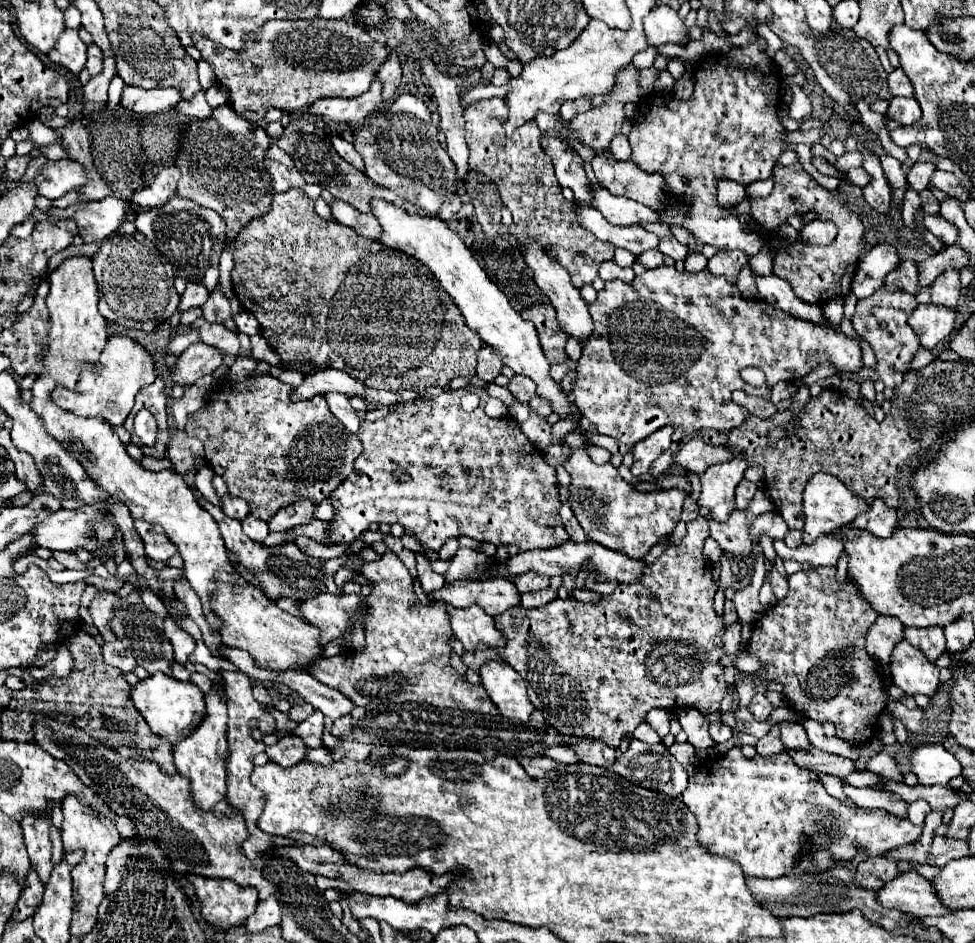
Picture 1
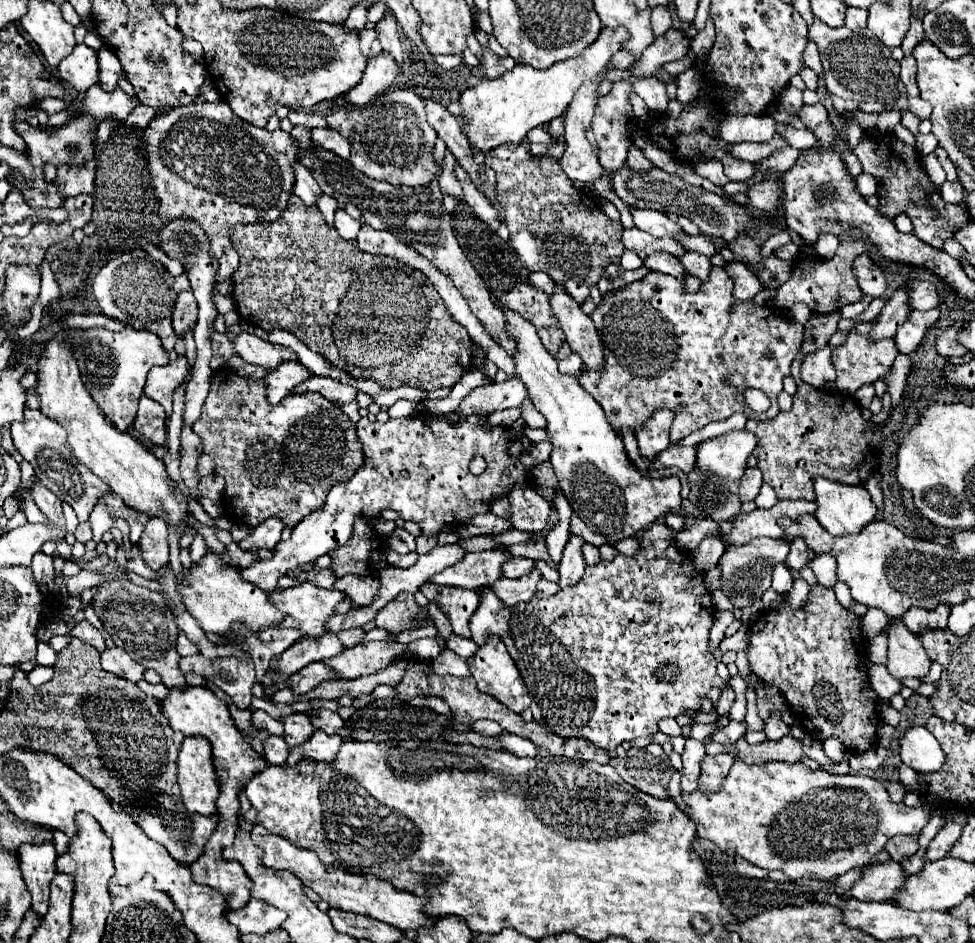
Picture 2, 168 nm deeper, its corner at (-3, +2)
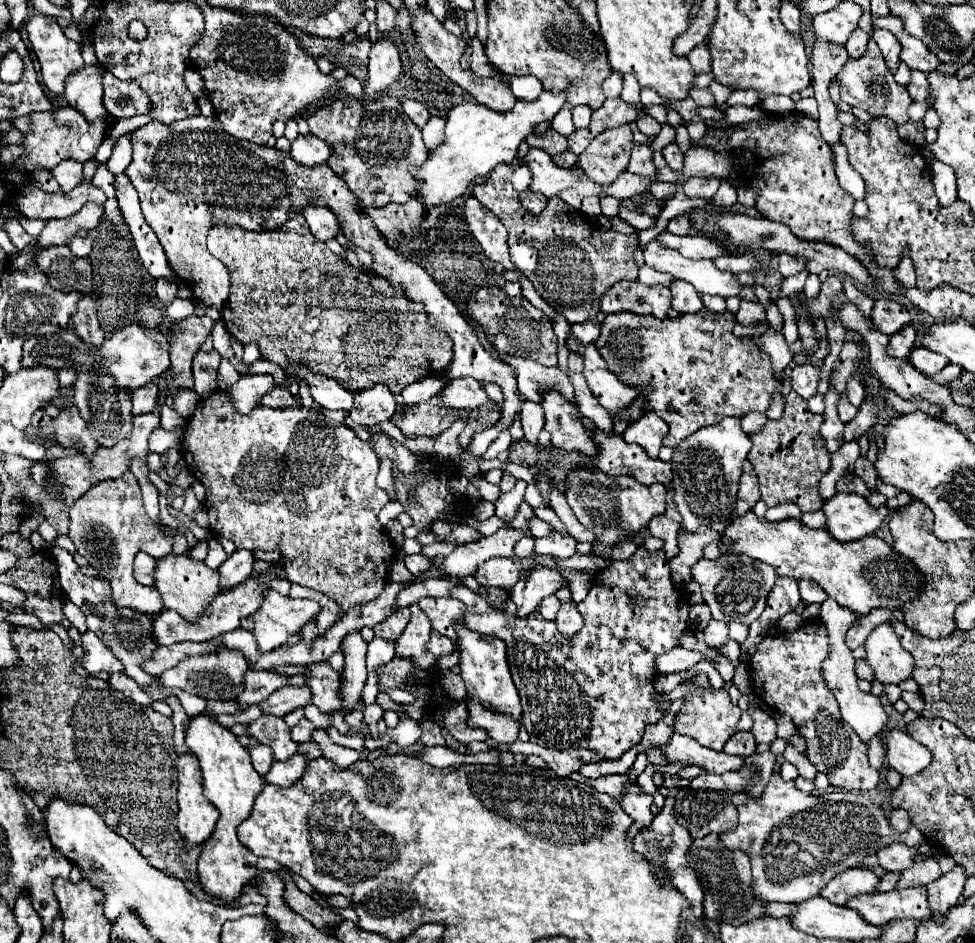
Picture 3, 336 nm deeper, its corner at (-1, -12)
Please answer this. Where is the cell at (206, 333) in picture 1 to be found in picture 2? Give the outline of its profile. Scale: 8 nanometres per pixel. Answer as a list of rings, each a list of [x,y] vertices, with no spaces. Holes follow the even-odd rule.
[[[242,332],[236,342],[234,350],[250,364],[262,366],[262,368],[274,368],[286,360],[298,360],[298,354],[280,346],[280,344],[270,344],[260,340],[258,336],[252,336],[248,332]]]

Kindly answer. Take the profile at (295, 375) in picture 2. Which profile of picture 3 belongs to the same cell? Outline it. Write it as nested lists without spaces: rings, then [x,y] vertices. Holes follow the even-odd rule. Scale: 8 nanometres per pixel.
[[[254,374],[254,376],[240,376],[240,380],[230,386],[226,392],[236,402],[238,412],[250,414],[256,406],[260,406],[260,400],[268,390],[274,388],[274,378],[270,374]]]

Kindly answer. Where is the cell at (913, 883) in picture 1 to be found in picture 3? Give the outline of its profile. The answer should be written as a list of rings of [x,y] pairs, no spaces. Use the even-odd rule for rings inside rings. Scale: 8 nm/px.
[[[854,868],[854,870],[846,870],[844,874],[838,874],[832,882],[828,882],[820,892],[820,896],[830,900],[832,904],[846,906],[848,898],[878,892],[876,890],[878,884],[880,884],[880,876],[876,876],[872,870]]]

